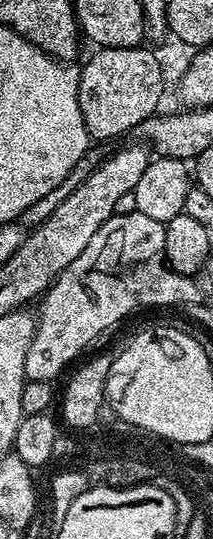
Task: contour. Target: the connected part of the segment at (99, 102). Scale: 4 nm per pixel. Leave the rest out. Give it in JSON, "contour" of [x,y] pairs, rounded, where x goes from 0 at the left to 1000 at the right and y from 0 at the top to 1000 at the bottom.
{"contour":[[[662,83],[592,91],[479,87],[437,96],[385,117],[366,150],[366,202],[385,202],[385,224],[418,252],[437,260],[545,258],[596,243],[601,249],[634,245],[667,224],[732,212],[742,180],[779,160],[723,95]]]}

